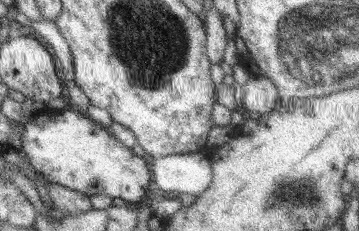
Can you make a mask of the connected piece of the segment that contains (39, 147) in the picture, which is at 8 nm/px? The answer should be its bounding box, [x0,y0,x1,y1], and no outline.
[21,107,153,205]

